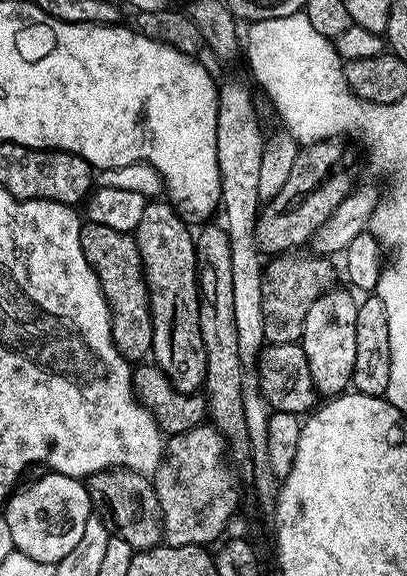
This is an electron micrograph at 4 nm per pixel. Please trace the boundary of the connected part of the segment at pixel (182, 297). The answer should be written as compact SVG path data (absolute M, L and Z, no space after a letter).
M166 199L147 200L144 219L134 228L134 238L140 251L142 269L146 273L146 285L150 289L150 314L154 324L153 364L168 375L168 379L180 391L197 393L206 380L206 352L204 339L200 339L200 311L198 310L198 260L194 254L195 234L177 209Z

